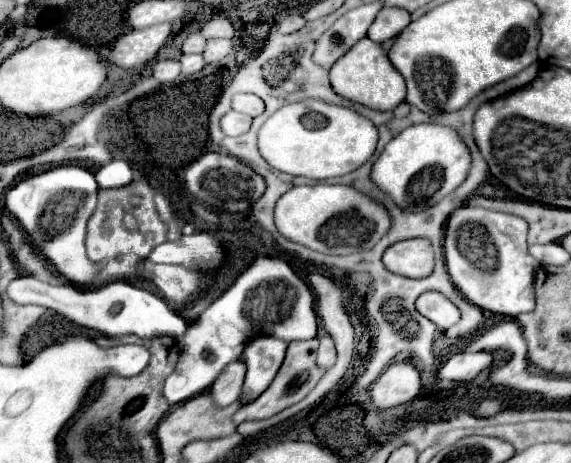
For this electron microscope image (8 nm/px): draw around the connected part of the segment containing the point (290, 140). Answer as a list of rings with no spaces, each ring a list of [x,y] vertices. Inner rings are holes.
[[[306,98],[294,104],[286,104],[276,110],[258,132],[258,148],[264,160],[292,176],[306,176],[314,180],[326,180],[344,176],[360,168],[376,150],[378,128],[372,120],[358,114],[354,108],[328,104],[318,98]],[[308,114],[322,114],[326,124],[320,128],[308,128],[302,120]]]

